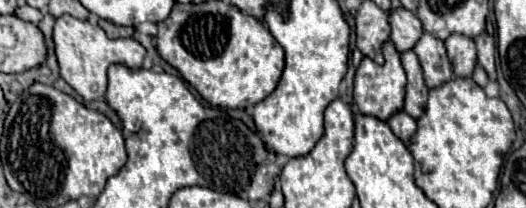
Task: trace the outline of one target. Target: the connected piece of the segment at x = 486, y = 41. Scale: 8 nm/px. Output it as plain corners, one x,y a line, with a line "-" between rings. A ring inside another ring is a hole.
484,32
474,42
476,42
476,48
478,48
478,64
486,70
490,80
496,80
496,66
494,66
496,46
494,46
494,38

